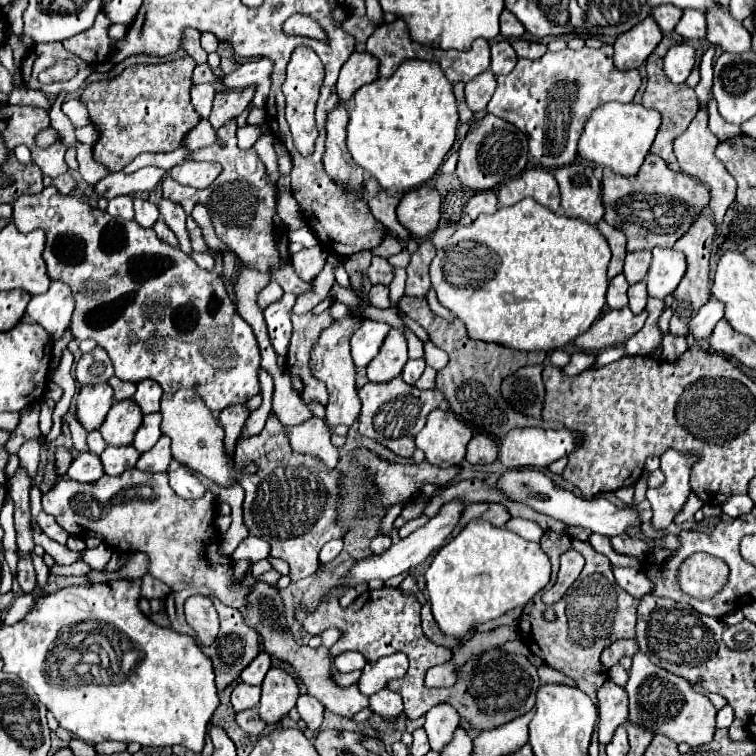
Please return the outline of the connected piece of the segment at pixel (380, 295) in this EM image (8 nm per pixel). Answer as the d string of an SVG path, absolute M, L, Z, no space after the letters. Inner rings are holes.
M372 285L370 293L368 293L368 301L370 301L370 305L374 305L378 309L388 309L392 305L390 299L388 299L388 287Z

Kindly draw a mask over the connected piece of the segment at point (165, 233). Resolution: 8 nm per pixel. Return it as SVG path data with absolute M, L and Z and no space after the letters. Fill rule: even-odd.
M158 219L156 221L156 225L154 225L154 231L156 231L156 235L164 241L164 243L168 243L168 245L178 245L178 239L176 239L176 235L168 229L168 225L162 221L162 219Z

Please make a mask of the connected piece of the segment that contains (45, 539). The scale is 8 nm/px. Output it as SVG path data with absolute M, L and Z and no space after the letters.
M32 521L30 525L32 525L34 543L40 545L40 547L42 547L42 549L44 549L44 551L46 551L58 565L70 565L70 563L74 563L74 561L80 561L80 553L70 551L68 547L64 547L64 545L52 541L48 535L44 535L44 533L40 531L40 527L38 527L36 521Z

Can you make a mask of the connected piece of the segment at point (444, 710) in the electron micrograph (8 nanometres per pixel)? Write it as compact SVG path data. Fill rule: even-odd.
M450 705L432 707L426 713L426 723L424 723L432 751L442 753L442 749L452 741L452 735L458 725L460 717L456 715L456 709L452 709Z

